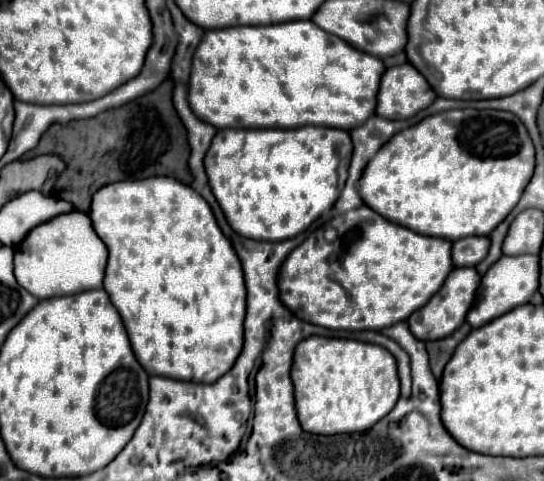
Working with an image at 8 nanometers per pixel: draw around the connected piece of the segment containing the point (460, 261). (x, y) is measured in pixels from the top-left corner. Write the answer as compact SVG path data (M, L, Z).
M464 237L462 241L452 243L452 261L454 267L474 267L478 265L490 247L488 237Z

